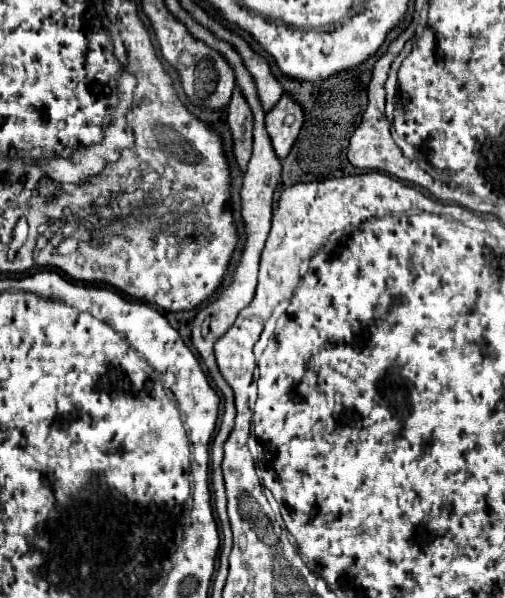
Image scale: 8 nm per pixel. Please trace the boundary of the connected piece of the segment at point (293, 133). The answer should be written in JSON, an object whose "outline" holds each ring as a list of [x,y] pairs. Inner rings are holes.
{"outline":[[[288,92],[278,100],[278,104],[266,114],[266,130],[272,138],[272,146],[278,158],[286,158],[304,122],[304,108]]]}

